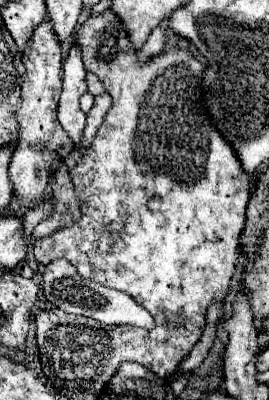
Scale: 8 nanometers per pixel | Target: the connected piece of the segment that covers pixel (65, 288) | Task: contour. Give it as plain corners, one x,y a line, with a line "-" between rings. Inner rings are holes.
56,258
52,260
44,274
42,274
42,286
44,286
44,296
48,302
52,302
56,308
62,308
70,314
78,314
78,316
86,316
86,318
94,318
100,324
110,324
110,326
118,326
118,324
128,324
128,326
138,326
138,328
154,328
154,318
150,316
150,312
146,308
142,308
136,300
132,300
132,296
128,296
126,292
120,290
110,290
104,288
102,284
90,282
90,280
82,280
76,272
76,268
64,260
64,258

